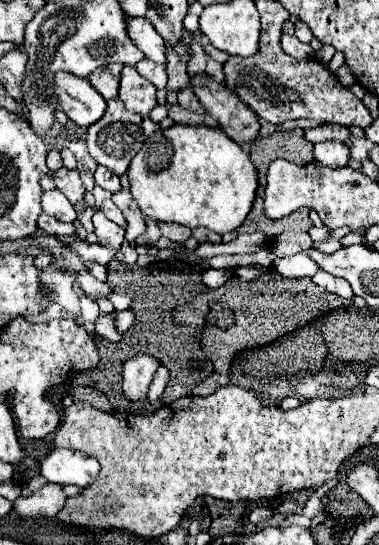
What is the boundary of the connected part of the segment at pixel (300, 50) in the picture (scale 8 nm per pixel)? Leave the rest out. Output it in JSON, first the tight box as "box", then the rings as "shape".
{"box":[282,34,314,58],"shape":[[[286,34],[282,36],[282,48],[294,58],[306,58],[306,56],[314,54],[310,44],[302,44],[296,36],[286,36]]]}

